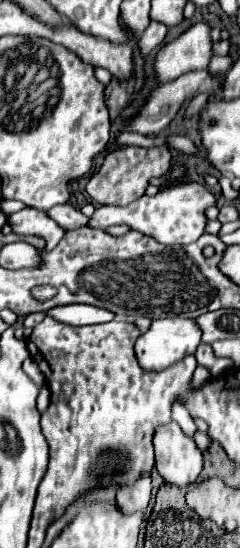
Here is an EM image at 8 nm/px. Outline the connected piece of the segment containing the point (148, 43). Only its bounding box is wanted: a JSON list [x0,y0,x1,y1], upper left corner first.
[138,21,168,55]

